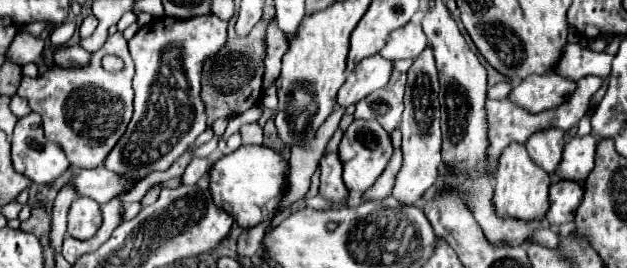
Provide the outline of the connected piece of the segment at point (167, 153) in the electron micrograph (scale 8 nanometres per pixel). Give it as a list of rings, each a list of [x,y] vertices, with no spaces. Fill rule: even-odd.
[[[159,16],[149,24],[139,28],[139,32],[129,40],[129,52],[135,62],[135,78],[133,78],[133,118],[119,138],[117,146],[105,158],[105,168],[109,164],[133,164],[133,178],[145,178],[153,170],[167,170],[207,128],[207,114],[201,102],[201,70],[207,58],[215,58],[219,50],[227,44],[227,22],[217,16],[197,16],[189,20],[177,20]]]

